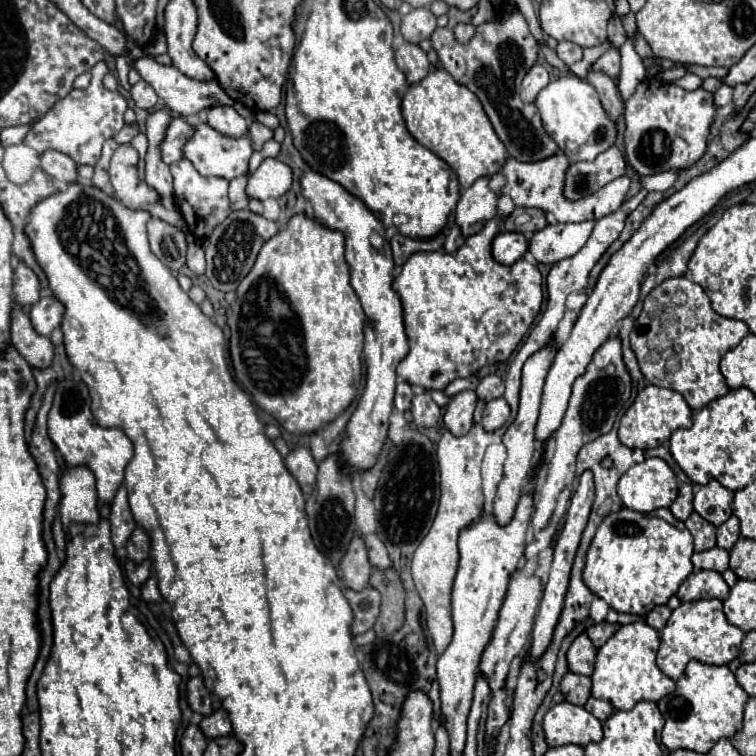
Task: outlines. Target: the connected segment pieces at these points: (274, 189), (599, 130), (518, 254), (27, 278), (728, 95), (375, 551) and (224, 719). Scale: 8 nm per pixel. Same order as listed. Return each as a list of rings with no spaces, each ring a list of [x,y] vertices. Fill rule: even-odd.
[[[265,159],[259,169],[249,177],[247,195],[255,199],[269,199],[281,197],[289,191],[293,183],[293,171],[279,159]]]
[[[565,75],[561,79],[551,81],[545,89],[541,89],[535,105],[539,109],[543,129],[559,145],[561,151],[565,151],[565,139],[577,141],[581,145],[579,155],[571,155],[573,161],[593,161],[599,153],[613,147],[615,135],[617,135],[617,125],[609,119],[609,115],[601,107],[599,95],[591,83]]]
[[[501,231],[493,241],[493,257],[503,265],[513,265],[519,261],[529,249],[529,241],[523,233],[507,233]]]
[[[21,261],[13,275],[13,293],[15,293],[15,301],[23,307],[31,307],[35,301],[39,301],[39,279]]]
[[[723,83],[723,85],[715,91],[715,105],[725,107],[727,103],[731,103],[731,99],[733,99],[733,87],[727,85],[727,83]]]
[[[367,535],[365,545],[367,545],[367,551],[369,551],[369,559],[377,569],[389,569],[391,567],[387,547],[383,545],[383,541],[379,541],[377,535]]]
[[[217,709],[209,717],[203,717],[201,723],[199,723],[199,729],[203,731],[203,735],[207,739],[217,739],[217,737],[223,737],[223,735],[231,735],[231,731],[233,731],[229,715],[227,715],[225,709]]]

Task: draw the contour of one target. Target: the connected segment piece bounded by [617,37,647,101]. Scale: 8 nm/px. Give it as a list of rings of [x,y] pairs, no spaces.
[[[627,37],[627,41],[619,47],[621,53],[621,73],[619,73],[619,95],[623,101],[627,101],[631,97],[631,93],[635,93],[635,87],[645,79],[645,65],[641,61],[641,57],[635,51],[635,39]]]

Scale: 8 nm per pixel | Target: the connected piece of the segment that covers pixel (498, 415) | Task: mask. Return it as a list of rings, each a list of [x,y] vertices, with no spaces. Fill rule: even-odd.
[[[499,397],[499,399],[493,399],[493,401],[487,403],[487,407],[483,411],[481,425],[483,425],[485,431],[493,433],[499,427],[503,427],[507,419],[509,419],[509,405],[507,405],[507,401],[503,397]]]

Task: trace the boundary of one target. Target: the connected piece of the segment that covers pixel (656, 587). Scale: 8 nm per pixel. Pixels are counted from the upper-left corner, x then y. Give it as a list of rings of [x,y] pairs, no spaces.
[[[621,507],[617,513],[609,513],[609,515],[603,519],[603,523],[599,525],[599,529],[597,529],[597,533],[595,533],[595,537],[593,537],[593,543],[591,543],[589,551],[587,551],[587,565],[585,565],[585,571],[583,571],[583,581],[585,581],[585,585],[587,585],[597,597],[605,599],[611,609],[615,609],[615,611],[619,611],[619,613],[635,613],[635,615],[645,617],[653,607],[665,605],[665,603],[669,601],[669,597],[677,593],[679,585],[691,575],[691,571],[693,571],[691,553],[693,553],[693,537],[691,537],[691,533],[687,531],[687,527],[685,527],[679,519],[675,519],[675,517],[671,515],[669,509],[657,509],[657,511],[651,511],[651,513],[639,513],[639,511]]]

